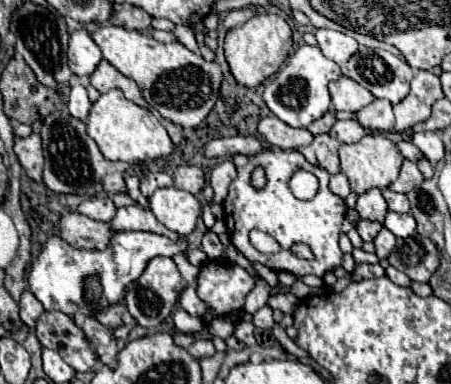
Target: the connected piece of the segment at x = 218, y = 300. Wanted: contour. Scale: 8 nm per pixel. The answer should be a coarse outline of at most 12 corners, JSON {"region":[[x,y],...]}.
{"region":[[209,261],[197,295],[211,319],[243,309],[255,281],[245,269]]}

